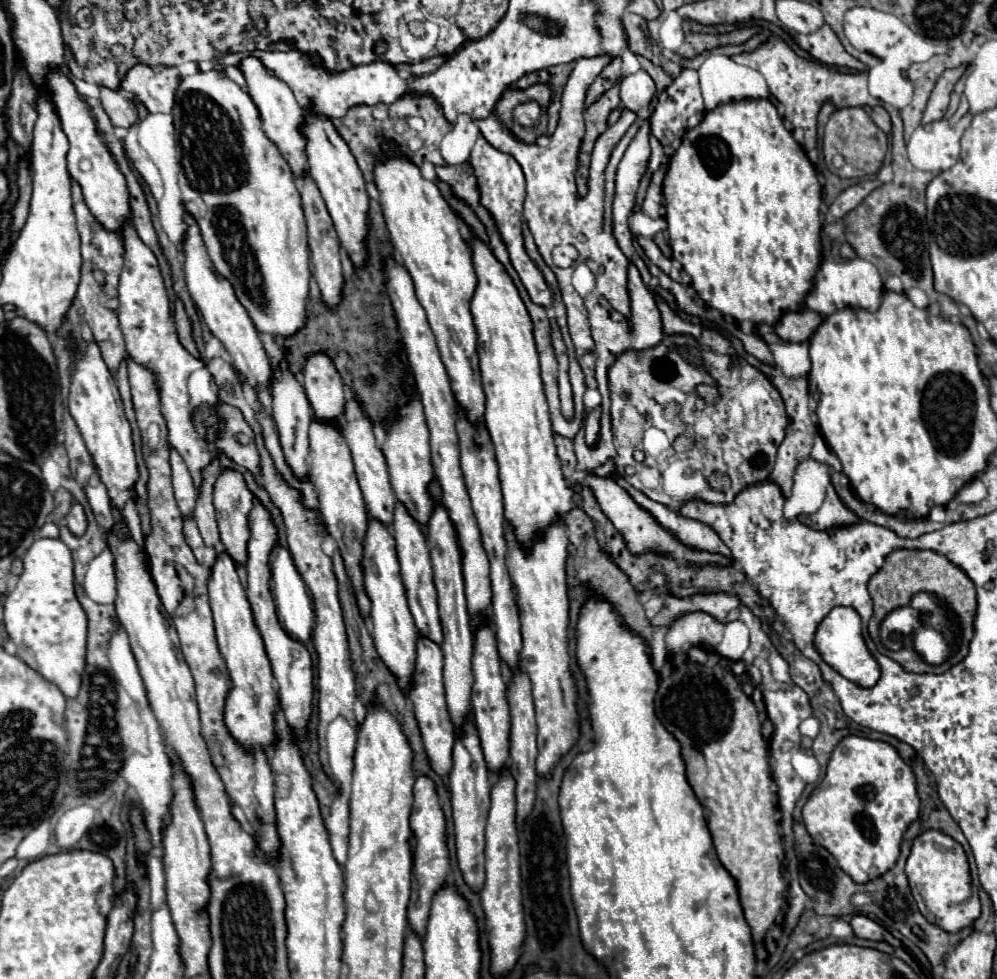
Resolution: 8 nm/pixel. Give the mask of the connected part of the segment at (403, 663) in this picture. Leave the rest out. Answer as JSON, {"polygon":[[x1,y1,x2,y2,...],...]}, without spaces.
{"polygon":[[368,520,366,536,364,536,364,558,362,558,362,570,364,570,364,590,370,598,370,618,372,618,372,638,376,644,376,650,388,670,398,678,404,692,408,692,412,676,414,676,414,660,416,660,416,624,412,620,406,588,400,576,400,564,396,556,396,542,386,524,380,524,380,520]]}

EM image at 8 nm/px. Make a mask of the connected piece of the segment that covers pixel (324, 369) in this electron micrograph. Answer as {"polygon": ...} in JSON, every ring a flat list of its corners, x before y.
{"polygon":[[312,352,304,362,304,390,314,408,314,416,322,422,338,418,344,412,344,386,326,352]]}

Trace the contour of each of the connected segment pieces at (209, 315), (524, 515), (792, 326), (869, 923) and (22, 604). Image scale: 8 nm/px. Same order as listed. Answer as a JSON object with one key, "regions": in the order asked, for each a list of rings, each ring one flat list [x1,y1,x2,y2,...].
{"regions":[[[184,212,184,224,186,224,186,234,184,234,184,240,180,244,180,252,184,254,184,274,186,274,186,284,188,284,188,290,192,294,192,300,196,302,196,306,198,306,206,326,210,328,210,332,224,344,224,348,234,358,236,370,246,376,246,382,254,390,258,390,258,384,270,382,270,360,262,348,258,330,252,324,246,308,236,300,232,284,228,280,224,280,224,276,220,276,216,272,216,268,212,266,212,262,208,260,208,252,204,248,200,228,188,212]],[[470,234,468,240,472,264,476,270,476,290,470,302,474,326,478,334,478,358,482,388,486,396,484,424,490,432,496,462,500,468,500,484,504,496,504,516,514,526,518,542,530,548,532,540,556,518,574,506,576,488,572,488,560,470,550,426,548,404,540,378,540,364,532,320,518,294,516,284,496,260,492,248]],[[812,310,788,312,774,326,774,332,784,342,802,344,802,342,808,342,808,336,812,336,812,332,816,330,816,324,820,324,820,320,824,320,824,318,820,314,816,314,816,312,812,312]],[[852,916,852,918,850,918,850,926,852,926,852,930,854,930,854,934,856,934,858,938,882,940,884,928,882,928,878,922,870,920,868,916]],[[38,538,24,556,24,570,12,592,4,598,4,624,10,640,18,648,18,656,42,674,48,682,60,688,66,698,76,698,80,690,80,680,84,672,86,654,86,614,74,594,74,572,72,572,72,552,62,540]]]}

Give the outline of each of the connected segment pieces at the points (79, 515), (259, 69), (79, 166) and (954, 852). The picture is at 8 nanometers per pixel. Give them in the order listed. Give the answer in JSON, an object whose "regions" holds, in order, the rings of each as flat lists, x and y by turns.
{"regions":[[[78,502,72,504,72,508,70,508,68,516,66,516,66,526,76,536,82,536,86,532,86,514,84,514,84,508]],[[246,56,240,60,240,70,246,78,248,84,248,94,254,100,258,112,260,112,260,120,262,120,262,130,264,134,276,144,276,148,280,150,280,154,284,156,284,160,290,164,290,168,298,174,304,176,306,174,306,154,304,154,304,146,306,146,306,138,298,132,298,126,304,124,302,118,302,108,296,102,292,90,288,88,286,82,282,82,278,76,274,76,268,68,264,68,264,64,256,58,256,56]],[[52,70,46,76,46,88,52,94,52,102,56,104,62,130,68,136,70,150,68,150,68,172,70,176,80,184,84,200,90,208,90,212,96,216,96,220,106,230,120,230,130,214,130,202,128,202,128,188,122,172,118,170,118,164,114,156,110,154,104,138,96,130,96,122,90,114,88,104,82,100,82,96,76,92,74,84,70,82,66,70]],[[926,830,918,834,906,860,906,876,920,912,928,922,940,926,942,930,958,932,980,916,978,890,970,882,966,852,952,836,940,830]]]}

